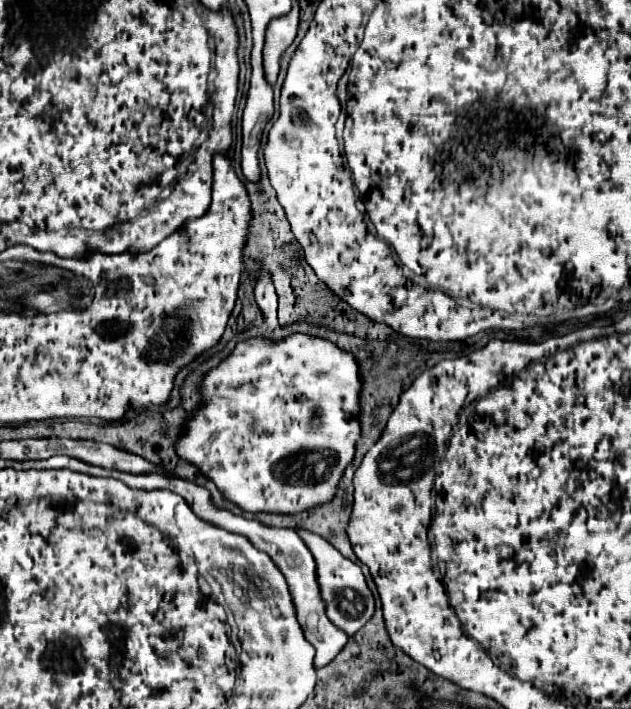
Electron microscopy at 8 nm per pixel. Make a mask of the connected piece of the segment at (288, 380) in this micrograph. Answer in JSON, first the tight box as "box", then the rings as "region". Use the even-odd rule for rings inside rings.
{"box":[175,333,363,515],"region":[[[293,333],[281,341],[271,341],[267,337],[251,337],[235,345],[231,355],[223,359],[217,367],[213,367],[205,377],[201,379],[197,393],[199,403],[191,411],[191,415],[185,421],[185,429],[181,431],[181,437],[175,443],[175,451],[181,459],[195,465],[207,479],[211,479],[217,489],[223,493],[223,497],[243,511],[249,513],[285,513],[285,515],[297,515],[305,511],[315,511],[317,507],[329,503],[337,495],[339,481],[343,477],[343,471],[347,465],[351,465],[355,457],[355,445],[361,439],[361,391],[363,391],[363,375],[357,363],[357,357],[349,351],[343,351],[333,341],[323,337],[313,337],[305,333]]]}

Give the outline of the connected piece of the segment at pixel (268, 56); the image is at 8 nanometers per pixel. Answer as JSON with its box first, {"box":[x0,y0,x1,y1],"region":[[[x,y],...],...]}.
{"box":[263,5,299,85],"region":[[[295,5],[289,17],[279,17],[273,19],[267,35],[265,35],[265,49],[263,49],[263,61],[265,61],[265,75],[269,77],[271,85],[277,81],[279,73],[279,59],[283,51],[293,43],[297,35],[297,25],[299,25],[299,7]]]}

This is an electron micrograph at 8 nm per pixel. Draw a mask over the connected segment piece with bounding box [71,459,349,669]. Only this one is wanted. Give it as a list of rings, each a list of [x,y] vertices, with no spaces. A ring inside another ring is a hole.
[[[71,459],[73,465],[71,469],[73,471],[79,471],[79,473],[87,473],[87,475],[97,475],[97,477],[113,477],[113,479],[119,479],[123,481],[127,487],[133,487],[133,489],[143,489],[143,491],[153,491],[153,489],[169,489],[177,495],[181,495],[185,501],[189,501],[191,509],[195,511],[195,515],[199,515],[203,521],[209,521],[217,527],[223,527],[231,533],[237,533],[237,535],[245,535],[259,551],[265,551],[273,563],[279,567],[279,571],[285,575],[287,579],[287,585],[289,585],[289,591],[291,591],[291,597],[295,601],[295,607],[297,607],[297,619],[299,619],[299,625],[303,627],[303,633],[305,633],[305,639],[317,649],[317,655],[315,655],[315,667],[325,667],[347,643],[347,635],[345,631],[337,629],[337,625],[333,625],[325,613],[325,601],[321,597],[321,589],[319,589],[319,581],[317,581],[317,563],[315,563],[315,557],[311,555],[309,547],[305,545],[305,541],[299,537],[297,531],[293,529],[269,529],[265,525],[261,525],[259,521],[253,521],[253,519],[243,519],[243,517],[237,517],[225,509],[217,509],[211,501],[211,495],[205,487],[201,485],[195,485],[191,481],[185,481],[185,479],[177,479],[177,477],[167,477],[167,475],[161,475],[161,473],[141,473],[141,475],[133,475],[133,473],[123,473],[123,471],[117,471],[117,469],[103,469],[103,467],[93,467],[81,459]]]

